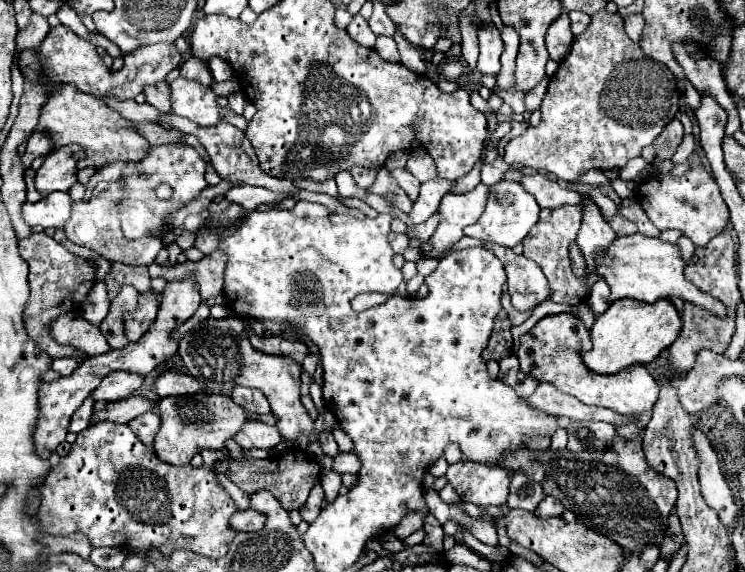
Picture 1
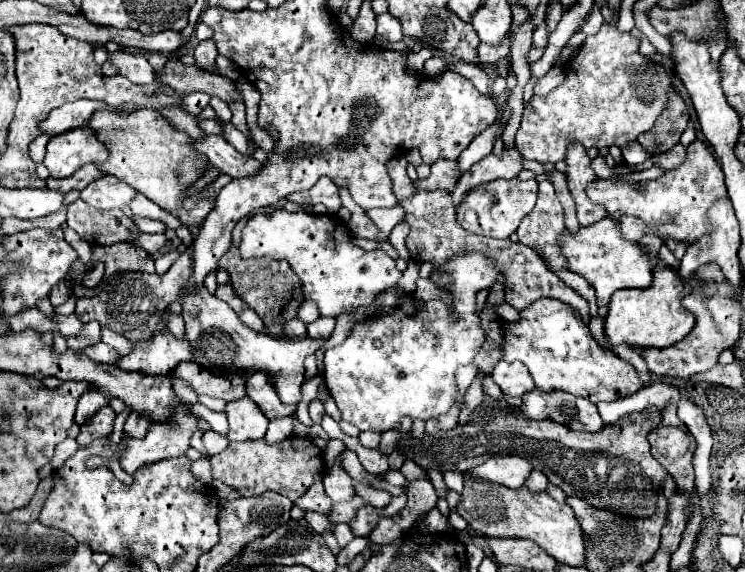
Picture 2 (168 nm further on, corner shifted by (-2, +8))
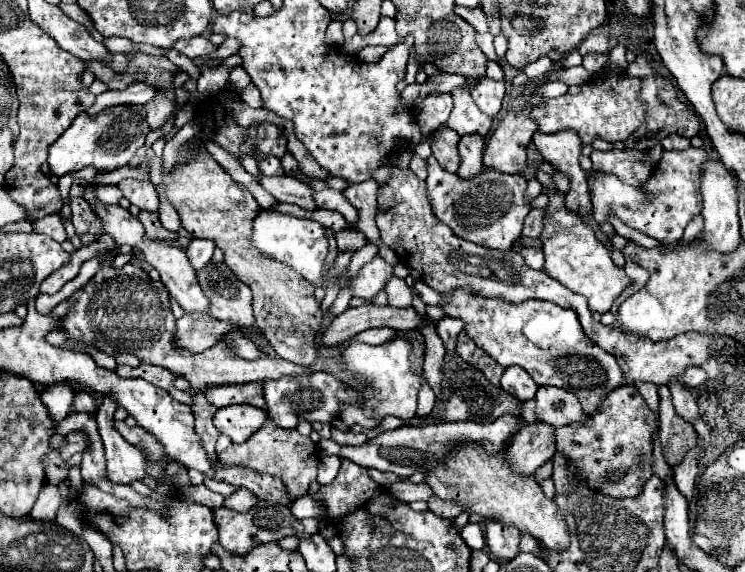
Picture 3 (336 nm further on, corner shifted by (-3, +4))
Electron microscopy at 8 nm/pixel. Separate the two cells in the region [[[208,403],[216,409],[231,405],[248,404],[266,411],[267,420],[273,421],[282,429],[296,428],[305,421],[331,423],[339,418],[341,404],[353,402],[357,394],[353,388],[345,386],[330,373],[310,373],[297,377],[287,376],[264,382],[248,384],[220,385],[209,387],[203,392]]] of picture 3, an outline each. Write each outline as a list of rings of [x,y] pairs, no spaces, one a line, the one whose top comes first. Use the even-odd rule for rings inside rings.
[[[310,373],[297,377],[287,376],[275,380],[261,382],[263,397],[267,409],[267,420],[273,421],[282,429],[296,428],[305,421],[331,423],[339,418],[341,404],[353,402],[357,394],[353,388],[345,386],[330,373]]]
[[[261,382],[209,387],[203,392],[203,395],[216,409],[238,404],[253,405],[262,410],[267,409]]]

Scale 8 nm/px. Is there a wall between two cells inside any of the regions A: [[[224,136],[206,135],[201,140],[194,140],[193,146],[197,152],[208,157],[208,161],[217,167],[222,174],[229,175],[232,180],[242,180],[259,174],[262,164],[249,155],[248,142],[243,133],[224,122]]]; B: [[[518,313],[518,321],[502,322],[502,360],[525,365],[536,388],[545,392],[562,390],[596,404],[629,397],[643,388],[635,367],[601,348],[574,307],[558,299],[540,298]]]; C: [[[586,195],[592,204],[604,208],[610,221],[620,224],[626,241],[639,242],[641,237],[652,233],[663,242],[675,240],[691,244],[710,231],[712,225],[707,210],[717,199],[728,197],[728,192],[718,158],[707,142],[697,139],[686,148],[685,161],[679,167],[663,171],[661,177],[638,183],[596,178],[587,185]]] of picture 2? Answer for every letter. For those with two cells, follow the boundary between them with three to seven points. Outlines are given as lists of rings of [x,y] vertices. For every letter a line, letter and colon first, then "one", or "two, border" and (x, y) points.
A: two, border (224, 136), (245, 157), (249, 156)
B: one
C: two, border (620, 223), (619, 221), (624, 215), (635, 216), (640, 218), (650, 228), (651, 232)

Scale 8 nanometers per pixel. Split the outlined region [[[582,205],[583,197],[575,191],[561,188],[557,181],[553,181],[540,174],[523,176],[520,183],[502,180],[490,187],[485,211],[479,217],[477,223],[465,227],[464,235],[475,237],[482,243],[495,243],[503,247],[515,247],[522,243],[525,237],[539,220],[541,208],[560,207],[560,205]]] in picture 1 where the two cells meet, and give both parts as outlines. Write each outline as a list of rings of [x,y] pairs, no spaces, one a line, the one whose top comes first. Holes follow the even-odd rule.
[[[540,174],[523,176],[520,185],[526,193],[533,196],[540,208],[560,207],[560,205],[582,205],[583,197],[575,191],[561,188],[557,181],[553,181]]]
[[[502,180],[490,187],[485,211],[479,217],[477,223],[464,228],[464,235],[475,237],[482,243],[495,243],[512,248],[518,243],[522,243],[525,237],[529,236],[529,232],[539,220],[539,211],[541,211],[541,208],[537,201],[525,192],[520,183]]]

